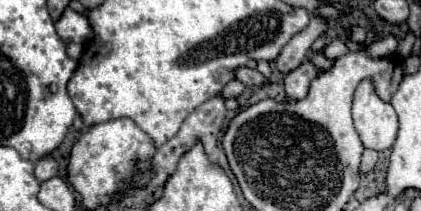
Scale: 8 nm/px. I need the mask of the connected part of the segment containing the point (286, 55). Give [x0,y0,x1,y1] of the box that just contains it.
[275,17,327,75]

